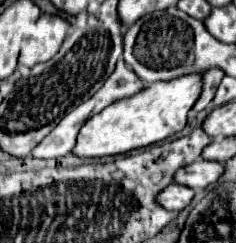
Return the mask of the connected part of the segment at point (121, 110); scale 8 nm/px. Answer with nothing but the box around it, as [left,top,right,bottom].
[74,74,202,158]

